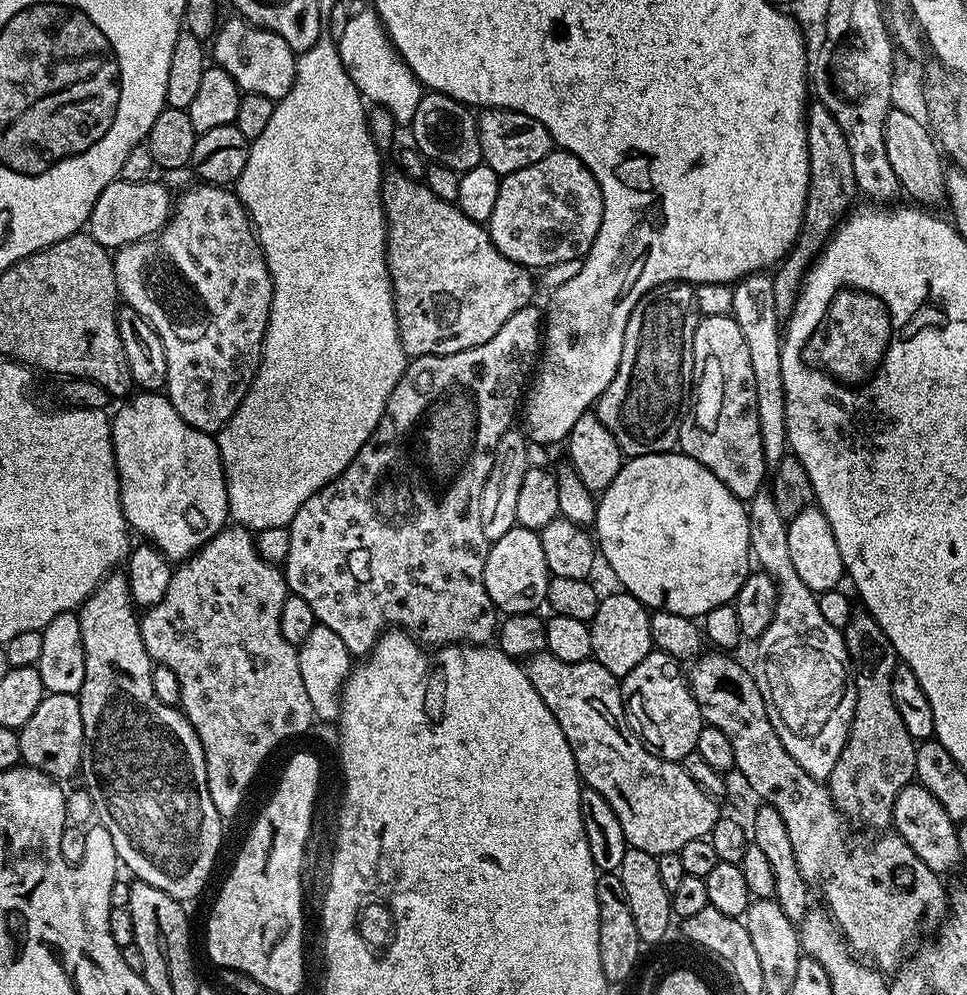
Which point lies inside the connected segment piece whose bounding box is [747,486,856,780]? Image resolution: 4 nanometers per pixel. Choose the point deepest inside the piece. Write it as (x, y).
(809, 689)

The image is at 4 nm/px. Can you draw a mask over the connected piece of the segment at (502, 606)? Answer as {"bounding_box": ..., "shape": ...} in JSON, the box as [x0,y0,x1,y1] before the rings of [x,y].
{"bounding_box":[484,526,549,613],"shape":[[[517,526],[506,530],[502,538],[491,541],[484,567],[484,581],[492,603],[501,613],[536,612],[539,604],[547,601],[549,579],[539,532]]]}

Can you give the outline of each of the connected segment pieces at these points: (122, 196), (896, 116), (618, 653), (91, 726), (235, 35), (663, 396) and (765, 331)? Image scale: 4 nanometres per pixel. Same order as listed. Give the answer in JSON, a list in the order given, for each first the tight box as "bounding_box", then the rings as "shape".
[{"bounding_box":[86,178,174,250],"shape":[[[149,178],[142,182],[126,182],[118,179],[102,194],[98,194],[98,202],[94,202],[94,210],[90,214],[86,231],[98,241],[103,248],[119,250],[127,244],[136,244],[140,240],[155,237],[157,232],[168,224],[172,217],[174,196],[168,193],[164,184],[159,184],[156,178]]]},{"bounding_box":[884,108,946,206],"shape":[[[889,108],[884,123],[884,141],[886,142],[886,158],[890,158],[890,167],[898,174],[898,182],[905,193],[913,196],[920,206],[936,206],[945,199],[944,174],[946,160],[936,143],[929,127],[917,123],[917,120],[902,113],[896,108]]]},{"bounding_box":[590,590,654,678],"shape":[[[616,590],[613,596],[601,599],[594,618],[590,621],[592,630],[592,655],[610,674],[623,678],[654,650],[650,632],[650,612],[644,601],[634,598],[628,592]]]},{"bounding_box":[78,570,222,902],"shape":[[[116,570],[104,577],[86,598],[86,602],[78,609],[80,617],[80,629],[82,630],[82,646],[84,647],[84,657],[86,658],[86,678],[82,682],[79,690],[80,705],[82,706],[82,726],[84,727],[84,760],[80,763],[80,772],[84,776],[84,784],[88,787],[88,796],[96,803],[95,819],[106,830],[110,830],[110,838],[114,838],[114,850],[116,851],[119,863],[124,864],[136,875],[135,879],[142,884],[149,884],[166,894],[170,894],[174,899],[181,902],[189,902],[204,888],[204,883],[208,880],[208,875],[212,872],[212,867],[216,864],[216,855],[220,852],[220,824],[222,818],[210,798],[208,789],[208,775],[206,774],[206,762],[204,761],[204,747],[194,730],[190,726],[188,717],[184,715],[179,707],[167,705],[159,700],[155,694],[154,682],[152,681],[152,669],[154,661],[152,655],[146,650],[142,642],[140,633],[140,621],[137,609],[132,602],[128,577],[123,571]]]},{"bounding_box":[210,14,297,101],"shape":[[[232,14],[228,21],[217,27],[210,41],[210,56],[215,67],[226,70],[240,88],[241,93],[266,94],[266,98],[278,101],[294,86],[297,53],[278,34],[249,24],[239,15]]]},{"bounding_box":[594,284,698,457],"shape":[[[663,284],[634,306],[626,322],[622,358],[610,386],[594,405],[594,415],[629,457],[671,452],[677,447],[686,405],[694,392],[692,343],[698,323],[691,284]]]},{"bounding_box":[730,272,788,470],"shape":[[[764,272],[744,276],[733,285],[732,294],[733,306],[730,314],[738,322],[738,328],[746,340],[750,353],[764,465],[771,470],[781,464],[788,452],[788,431],[785,428],[785,387],[782,385],[782,324],[774,306],[772,277]]]}]

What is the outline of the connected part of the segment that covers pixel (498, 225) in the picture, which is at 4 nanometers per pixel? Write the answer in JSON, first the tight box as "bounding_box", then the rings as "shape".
{"bounding_box":[486,150,603,270],"shape":[[[554,150],[546,158],[542,158],[542,162],[514,170],[501,179],[498,202],[494,202],[494,214],[490,214],[486,227],[494,246],[498,246],[498,250],[502,250],[506,258],[529,270],[543,270],[558,262],[580,260],[587,256],[598,234],[598,226],[602,226],[603,213],[600,187],[588,167],[578,157],[563,150]]]}

